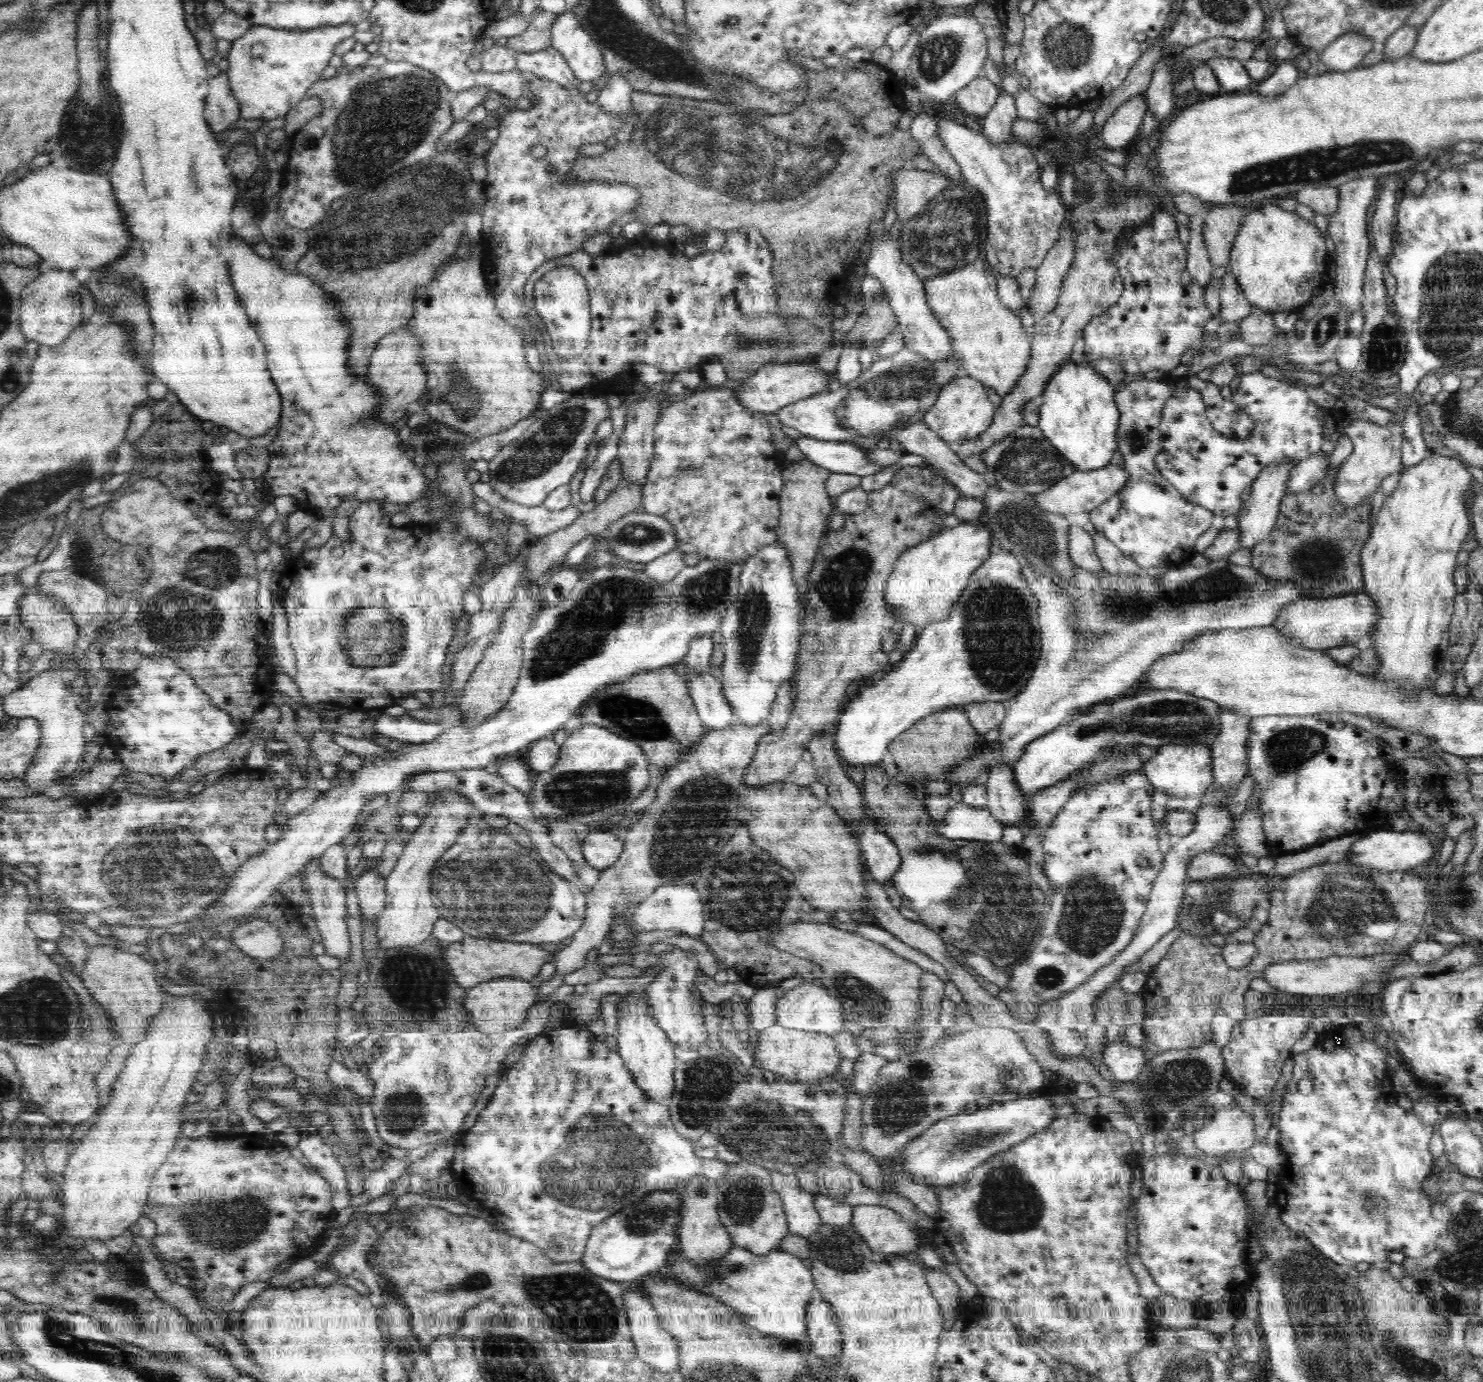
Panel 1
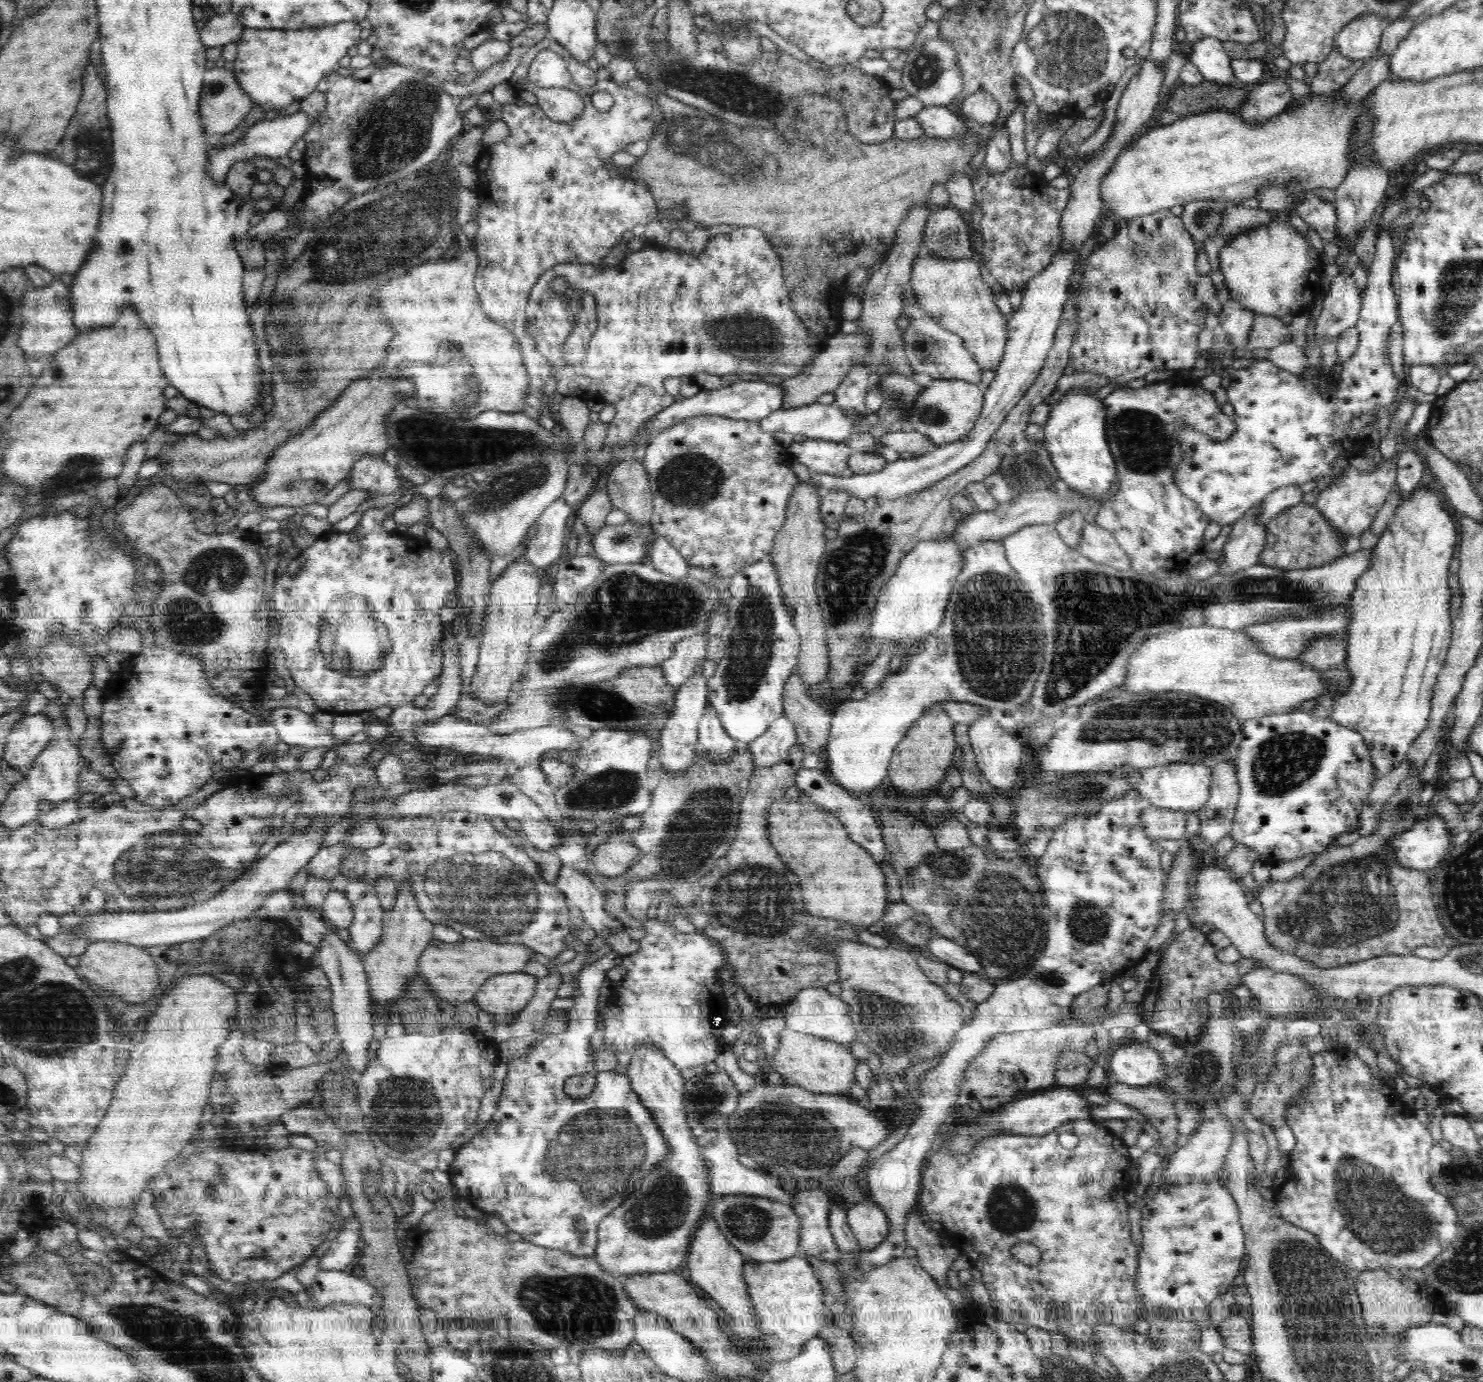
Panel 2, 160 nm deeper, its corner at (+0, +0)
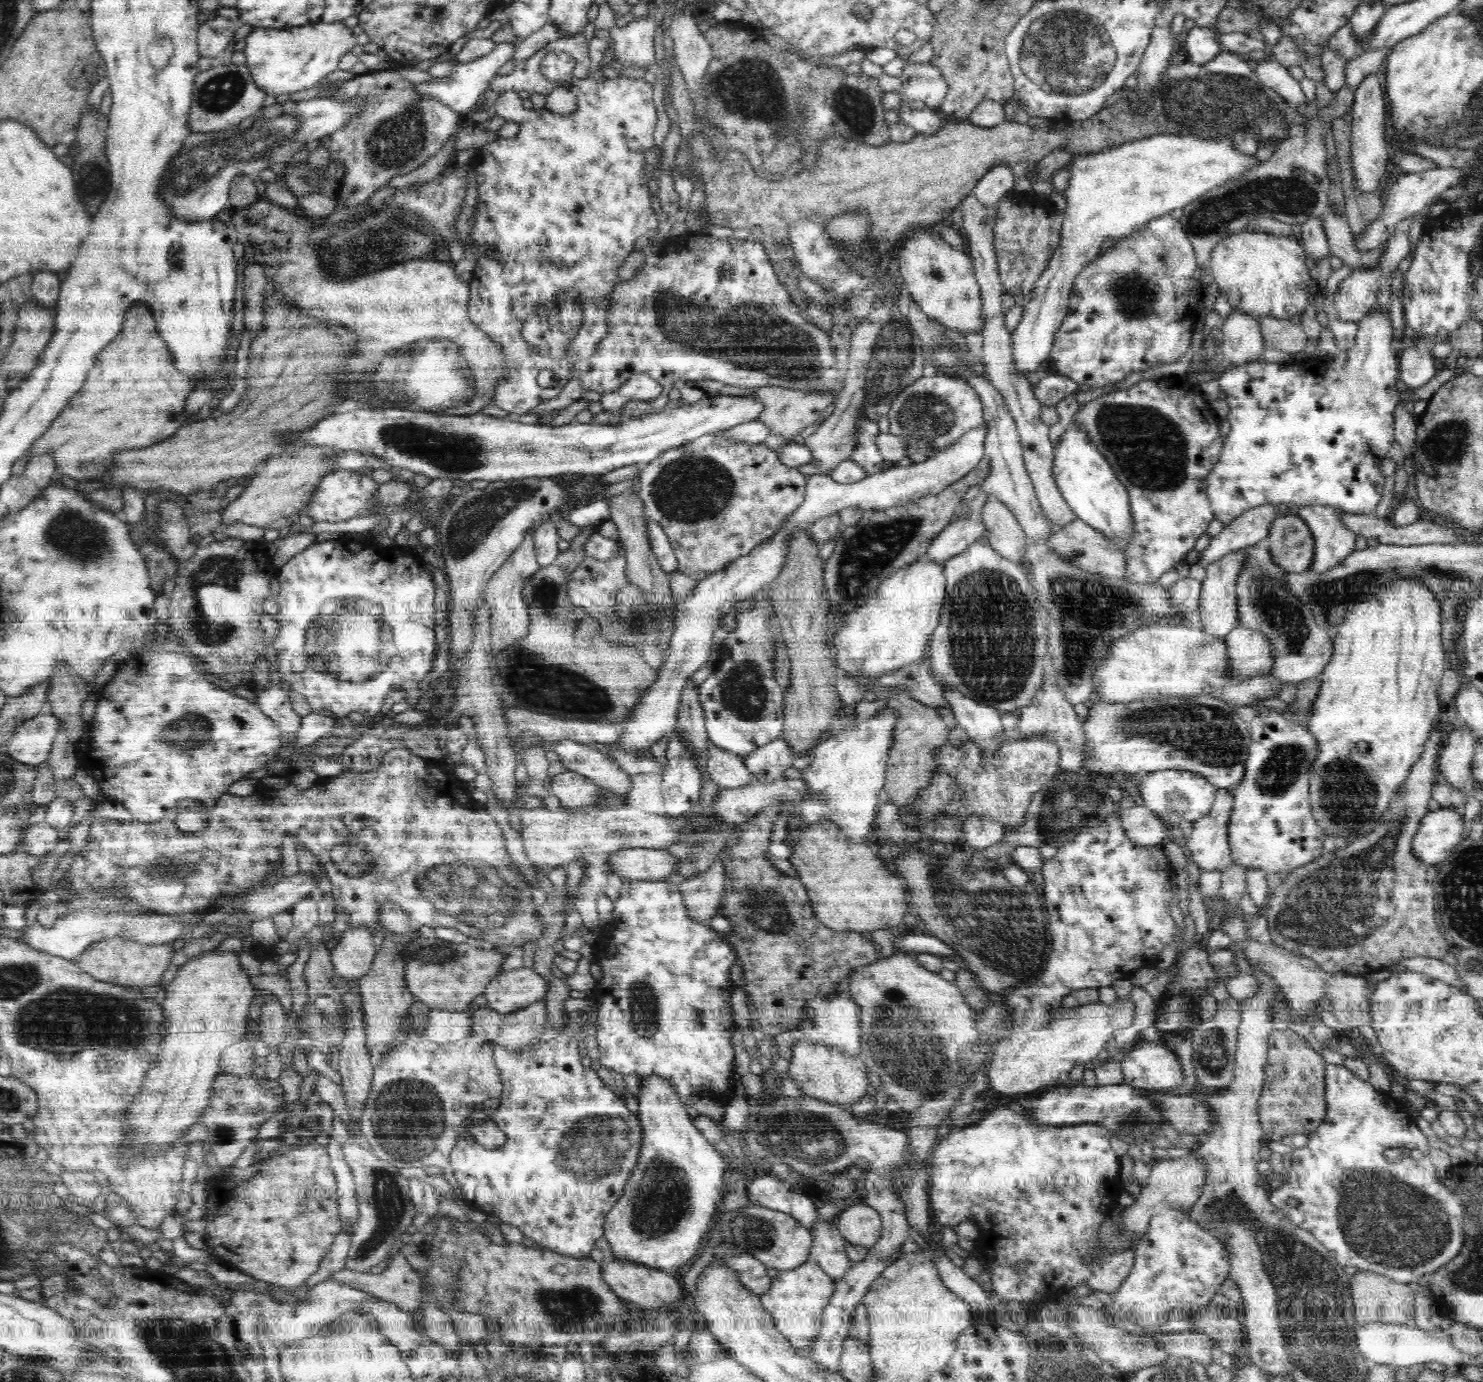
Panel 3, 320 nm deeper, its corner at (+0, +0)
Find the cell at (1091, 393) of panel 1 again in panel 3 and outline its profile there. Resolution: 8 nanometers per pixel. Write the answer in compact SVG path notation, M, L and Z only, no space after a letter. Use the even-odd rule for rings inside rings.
M1070 424L1069 427L1054 449L1053 472L1058 489L1078 519L1109 538L1126 554L1126 542L1134 533L1128 492L1104 456L1092 445L1088 433L1078 430L1076 424Z

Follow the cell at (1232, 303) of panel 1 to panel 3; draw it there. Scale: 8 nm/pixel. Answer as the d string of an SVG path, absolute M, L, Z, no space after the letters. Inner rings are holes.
M1233 309L1221 326L1219 367L1238 367L1263 360L1264 337L1257 317Z

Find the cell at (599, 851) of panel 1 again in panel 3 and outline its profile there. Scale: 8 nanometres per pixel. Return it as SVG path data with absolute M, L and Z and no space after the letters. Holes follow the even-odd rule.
M624 848L610 853L608 865L612 873L622 879L631 881L664 881L670 874L678 873L676 857L668 854L668 851L656 850L654 848Z

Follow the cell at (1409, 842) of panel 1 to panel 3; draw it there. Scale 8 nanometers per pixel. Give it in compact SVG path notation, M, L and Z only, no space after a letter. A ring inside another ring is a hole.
M1440 807L1436 811L1430 811L1420 821L1420 826L1412 840L1412 853L1416 855L1416 859L1429 864L1439 864L1447 860L1452 854L1452 849L1462 842L1464 833L1464 821L1463 813L1461 809L1457 807Z

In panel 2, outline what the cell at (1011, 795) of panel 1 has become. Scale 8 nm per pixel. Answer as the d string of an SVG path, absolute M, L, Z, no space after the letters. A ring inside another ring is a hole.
M984 715L969 724L968 738L975 754L977 766L984 778L995 788L1005 789L1009 798L1014 799L1017 786L1017 770L1021 765L1026 744L1017 734L1006 732L998 723L998 717Z

